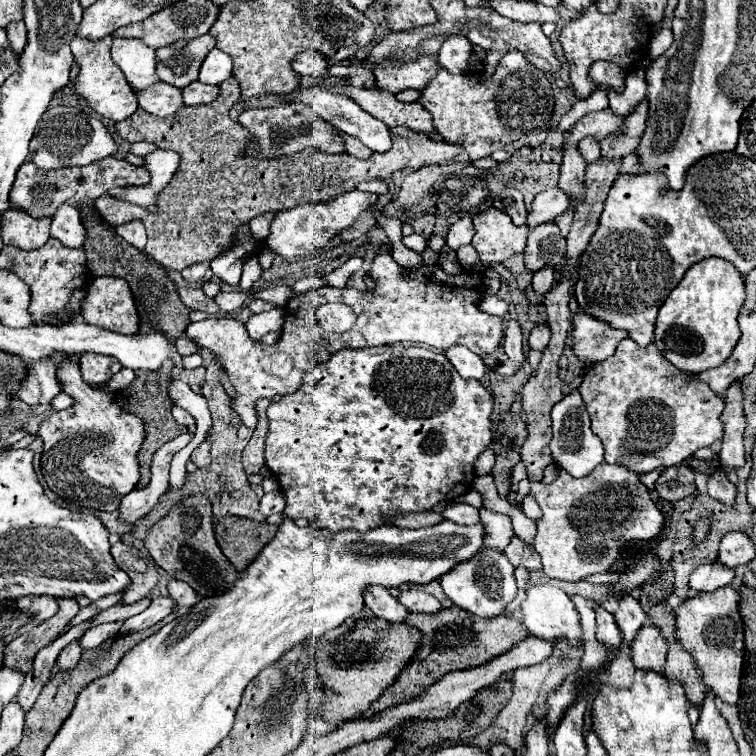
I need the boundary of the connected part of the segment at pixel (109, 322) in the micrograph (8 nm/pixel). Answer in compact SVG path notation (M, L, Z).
M114 276L94 278L88 286L88 296L82 302L82 318L86 324L94 324L118 334L132 336L138 332L136 306L128 284Z

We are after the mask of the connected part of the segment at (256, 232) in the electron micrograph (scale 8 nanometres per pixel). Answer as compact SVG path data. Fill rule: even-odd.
M266 212L262 216L256 216L252 222L250 222L250 230L252 230L252 236L256 236L256 240L264 240L268 236L268 228L270 228L270 222L272 222L272 214Z

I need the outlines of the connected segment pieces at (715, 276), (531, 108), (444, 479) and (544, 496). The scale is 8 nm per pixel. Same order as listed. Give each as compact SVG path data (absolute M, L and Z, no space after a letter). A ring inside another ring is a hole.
M716 258L694 264L662 304L654 330L654 344L662 356L682 372L700 374L708 368L720 366L740 338L736 318L744 298L744 276L740 276L730 264Z
M512 50L502 56L490 78L478 72L450 74L440 70L440 76L422 90L420 104L430 110L436 130L448 144L460 144L470 160L478 160L496 150L516 152L522 146L544 142L552 130L554 90L544 72L526 60L524 52Z
M376 346L376 348L360 348L360 350L340 350L330 356L328 362L316 364L306 376L300 390L282 396L278 402L272 402L266 408L268 416L268 434L264 446L264 464L276 476L280 490L286 496L286 514L296 518L308 518L316 528L328 528L332 532L340 532L346 528L376 528L384 526L384 516L394 516L400 512L424 512L432 510L442 502L456 500L458 496L472 490L474 482L474 462L482 450L486 450L492 442L492 394L478 382L462 378L448 360L444 360L442 352L424 348L424 346Z
M606 464L594 468L584 478L572 478L568 472L560 472L558 478L552 484L532 484L532 494L544 512L542 520L538 522L538 534L534 540L536 552L542 556L542 570L556 580L566 582L578 582L594 572L608 572L616 560L622 558L622 550L630 542L650 542L660 536L664 516L656 508L650 492L642 482L638 482L638 476L634 472L628 472L626 468L620 468L618 464Z

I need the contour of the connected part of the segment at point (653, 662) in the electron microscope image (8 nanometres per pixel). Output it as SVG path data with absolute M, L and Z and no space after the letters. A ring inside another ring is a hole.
M644 624L636 634L636 640L630 644L630 648L632 648L632 662L636 668L664 672L668 646L656 626Z

